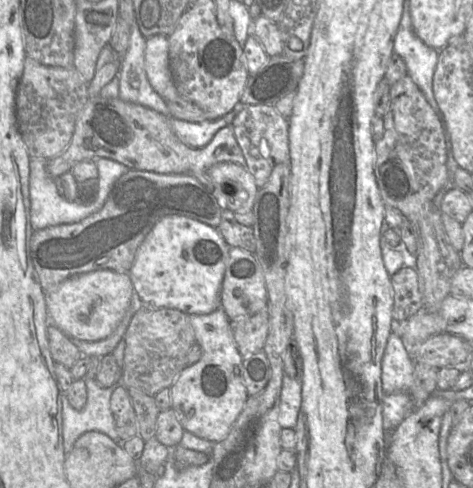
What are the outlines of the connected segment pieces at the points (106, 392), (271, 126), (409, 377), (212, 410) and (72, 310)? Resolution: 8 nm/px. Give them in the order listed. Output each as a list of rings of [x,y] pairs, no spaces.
[[[83,379],[86,384],[87,402],[82,410],[75,410],[66,394],[62,395],[62,433],[65,457],[72,450],[75,441],[88,431],[99,431],[117,443],[124,442],[117,434],[110,408],[111,395],[121,384],[121,380],[105,388],[96,379]]]
[[[246,105],[235,116],[232,129],[258,188],[267,183],[276,165],[290,162],[289,128],[289,119],[280,115],[273,105]]]
[[[394,331],[390,334],[381,365],[382,389],[385,395],[410,393],[415,384],[415,362],[402,339]]]
[[[221,307],[209,314],[188,316],[193,329],[195,343],[201,347],[202,356],[196,363],[186,366],[171,385],[171,408],[176,413],[184,430],[197,437],[218,443],[229,434],[248,398],[243,378],[243,358],[234,340],[230,328],[230,320]]]
[[[96,270],[63,281],[53,291],[44,293],[49,320],[69,338],[87,342],[107,338],[125,315],[133,296],[128,272]]]

